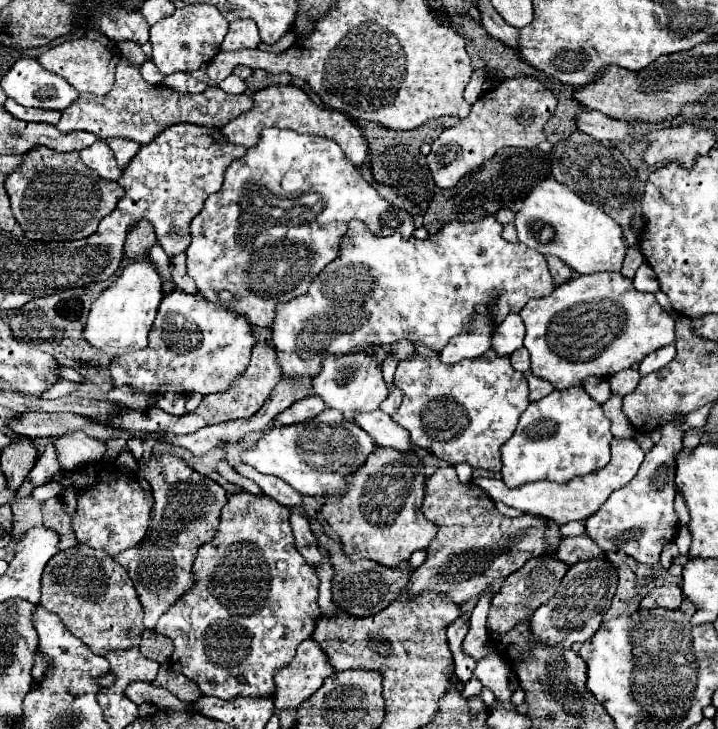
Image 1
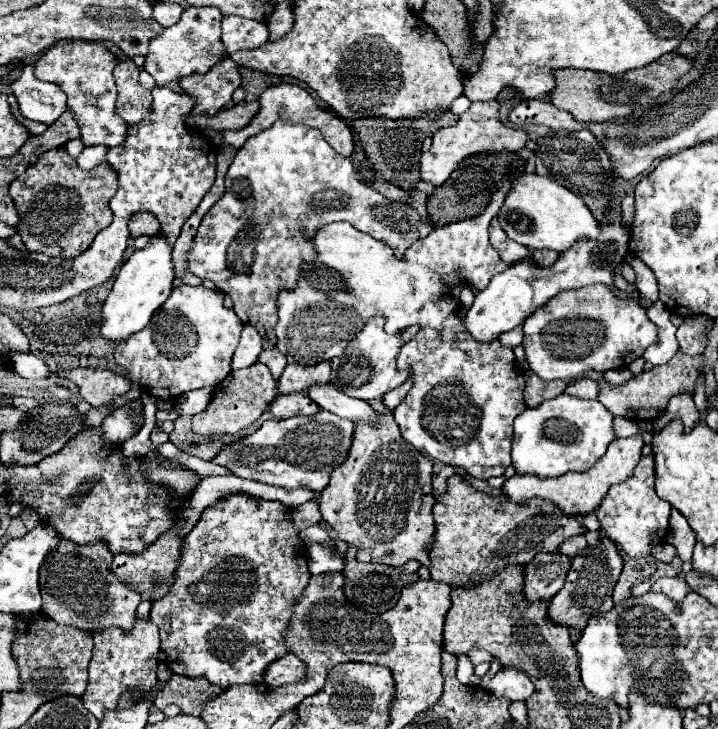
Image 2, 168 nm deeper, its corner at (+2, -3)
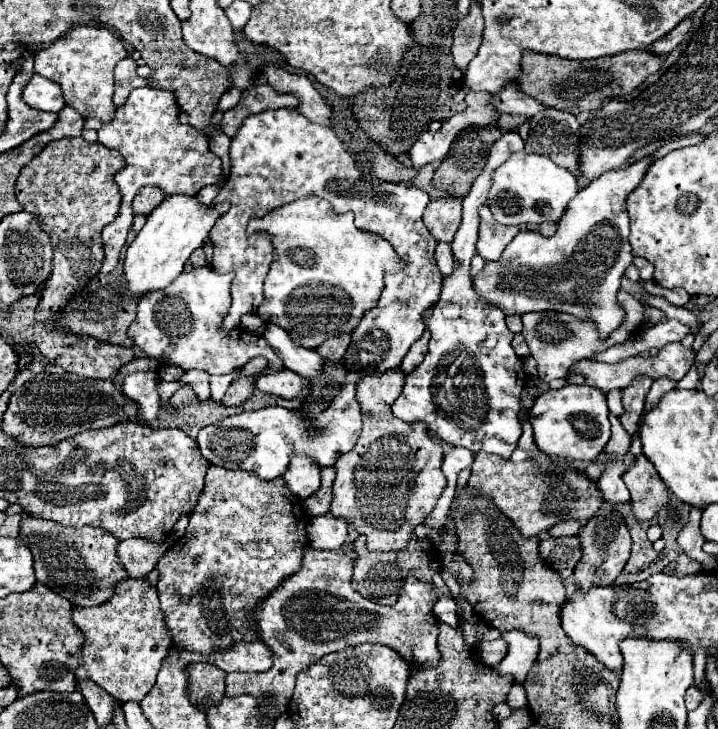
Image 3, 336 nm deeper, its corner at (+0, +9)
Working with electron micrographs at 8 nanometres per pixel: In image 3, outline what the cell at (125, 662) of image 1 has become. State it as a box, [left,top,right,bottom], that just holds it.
[73,578,171,702]

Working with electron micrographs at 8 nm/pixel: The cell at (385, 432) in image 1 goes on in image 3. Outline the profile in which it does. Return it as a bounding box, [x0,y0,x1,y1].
[265,324,323,378]

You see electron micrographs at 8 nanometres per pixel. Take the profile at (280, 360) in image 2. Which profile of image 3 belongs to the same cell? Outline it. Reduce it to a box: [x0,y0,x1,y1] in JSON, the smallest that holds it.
[129,268,283,374]

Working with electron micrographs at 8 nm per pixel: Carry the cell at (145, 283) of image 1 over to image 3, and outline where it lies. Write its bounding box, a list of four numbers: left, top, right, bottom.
[125,194,229,296]

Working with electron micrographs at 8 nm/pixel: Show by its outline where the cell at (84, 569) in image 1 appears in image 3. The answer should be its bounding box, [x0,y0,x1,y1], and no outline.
[19,514,129,606]

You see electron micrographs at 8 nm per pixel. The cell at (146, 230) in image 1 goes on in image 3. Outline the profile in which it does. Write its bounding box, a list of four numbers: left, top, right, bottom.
[133,186,165,214]

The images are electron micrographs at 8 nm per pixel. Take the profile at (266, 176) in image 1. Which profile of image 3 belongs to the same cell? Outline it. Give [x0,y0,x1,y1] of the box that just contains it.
[209,108,443,378]

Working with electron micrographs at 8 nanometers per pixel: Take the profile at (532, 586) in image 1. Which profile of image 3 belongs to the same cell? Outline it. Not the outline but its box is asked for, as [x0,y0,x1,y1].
[539,536,581,578]

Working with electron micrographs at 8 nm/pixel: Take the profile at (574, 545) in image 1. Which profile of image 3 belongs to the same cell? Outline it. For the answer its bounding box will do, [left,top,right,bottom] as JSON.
[549,520,583,536]

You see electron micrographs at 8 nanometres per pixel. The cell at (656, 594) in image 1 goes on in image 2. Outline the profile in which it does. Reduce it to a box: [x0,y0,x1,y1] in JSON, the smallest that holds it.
[651,578,691,602]

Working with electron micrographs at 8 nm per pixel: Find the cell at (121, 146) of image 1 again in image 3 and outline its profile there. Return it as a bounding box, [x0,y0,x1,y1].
[35,26,127,122]

